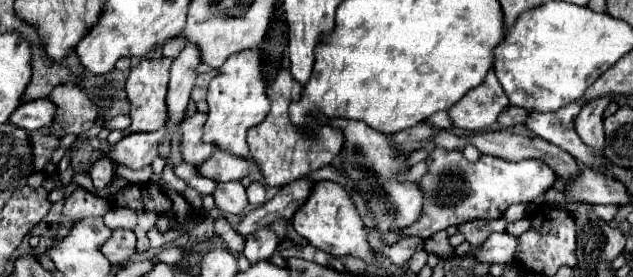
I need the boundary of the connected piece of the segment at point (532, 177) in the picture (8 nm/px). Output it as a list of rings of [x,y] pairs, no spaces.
[[[436,148],[428,156],[428,160],[430,170],[418,180],[418,184],[424,190],[424,212],[414,226],[402,230],[402,234],[408,236],[430,238],[432,234],[446,230],[448,226],[456,226],[460,222],[476,218],[500,218],[508,206],[520,202],[534,202],[556,184],[554,170],[550,170],[546,162],[536,158],[510,162],[504,158],[482,154],[476,162],[468,162],[462,150]]]

